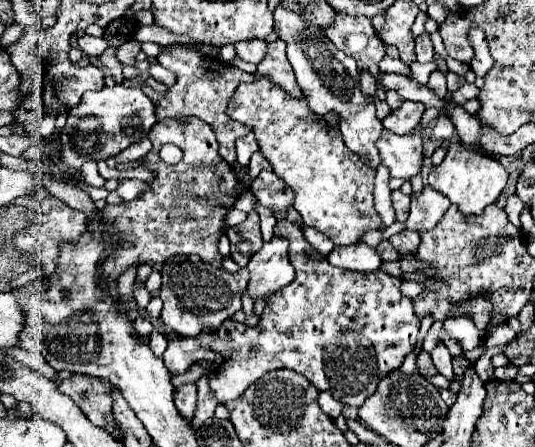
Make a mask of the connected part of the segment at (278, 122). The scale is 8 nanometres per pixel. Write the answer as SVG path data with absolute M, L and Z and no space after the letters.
M268 79L240 83L230 99L228 115L254 131L260 151L272 163L274 173L292 187L296 195L294 209L302 215L306 227L318 229L334 245L350 245L382 225L372 197L376 171L344 145L340 131L324 125L324 117L308 109L304 97L292 99Z

